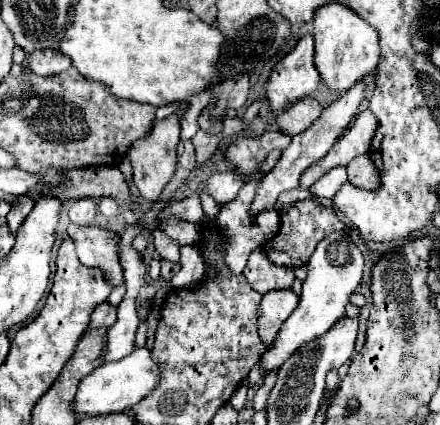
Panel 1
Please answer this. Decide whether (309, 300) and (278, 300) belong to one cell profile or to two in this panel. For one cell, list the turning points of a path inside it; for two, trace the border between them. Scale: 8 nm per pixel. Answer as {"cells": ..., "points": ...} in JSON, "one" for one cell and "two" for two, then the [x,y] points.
{"cells":"two","points":[[267,346],[272,344],[284,321],[290,317],[298,306],[298,293]]}

